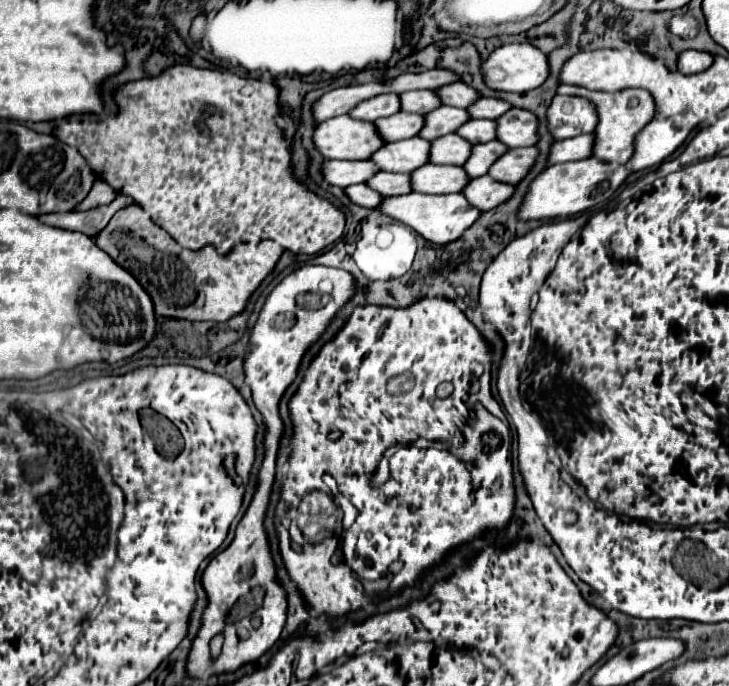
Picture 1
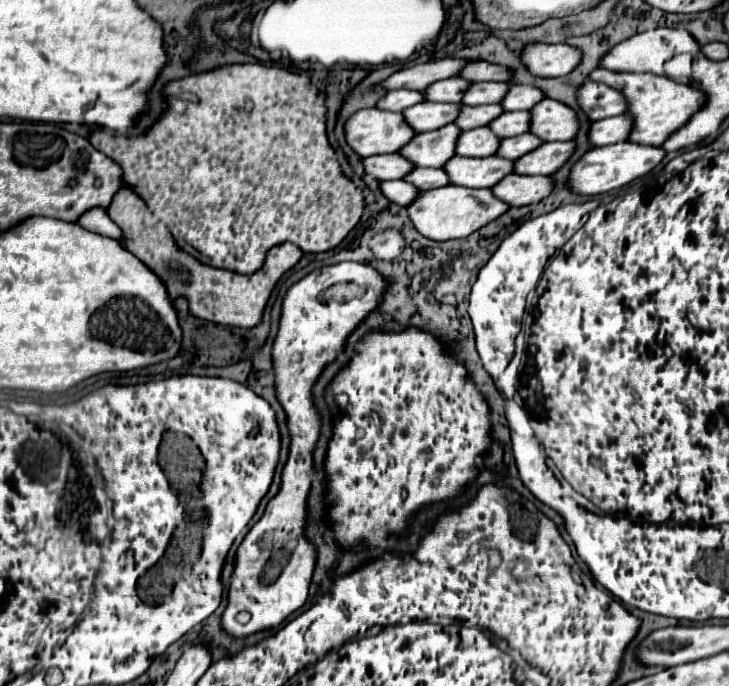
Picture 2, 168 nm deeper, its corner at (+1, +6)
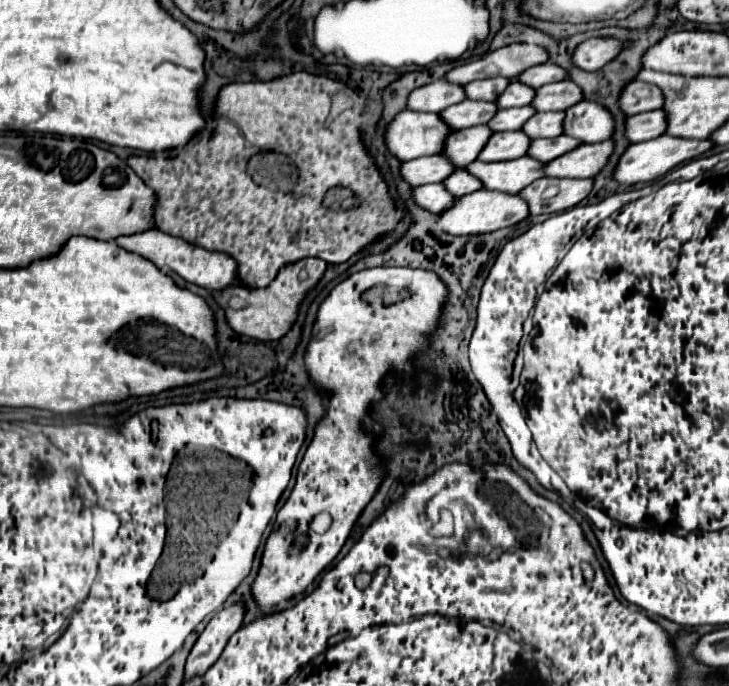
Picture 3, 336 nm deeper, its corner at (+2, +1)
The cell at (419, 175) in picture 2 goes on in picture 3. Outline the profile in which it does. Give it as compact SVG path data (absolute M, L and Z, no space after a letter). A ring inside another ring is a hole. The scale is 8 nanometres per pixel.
M457 170L455 174L451 174L445 182L447 190L455 196L465 196L465 194L471 194L471 192L477 192L481 190L481 180L473 178L473 174L469 174L467 170Z

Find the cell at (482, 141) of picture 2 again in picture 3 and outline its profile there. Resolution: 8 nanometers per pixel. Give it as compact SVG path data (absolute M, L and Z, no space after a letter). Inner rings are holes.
M517 130L517 132L497 132L491 136L483 152L479 154L481 162L503 162L503 160L515 160L527 154L531 146L531 138Z

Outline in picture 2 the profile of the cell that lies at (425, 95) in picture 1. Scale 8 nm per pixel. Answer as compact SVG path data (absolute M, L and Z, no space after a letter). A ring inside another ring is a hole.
M450 77L446 81L436 81L434 85L428 85L422 93L426 93L426 101L432 103L460 103L468 85L470 83L460 77Z

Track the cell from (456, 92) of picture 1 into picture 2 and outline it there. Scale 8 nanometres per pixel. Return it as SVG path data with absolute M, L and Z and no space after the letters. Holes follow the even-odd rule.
M470 83L462 103L464 105L484 105L484 103L498 103L508 91L506 83Z

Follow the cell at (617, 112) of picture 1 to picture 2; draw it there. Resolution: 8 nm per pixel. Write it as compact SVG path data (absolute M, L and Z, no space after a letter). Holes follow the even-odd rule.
M596 69L590 73L590 81L606 83L612 89L624 93L626 113L634 117L634 125L626 141L638 145L662 145L666 137L678 127L682 127L704 103L704 93L694 85L682 85L668 77L658 77L654 73L612 73L606 69Z

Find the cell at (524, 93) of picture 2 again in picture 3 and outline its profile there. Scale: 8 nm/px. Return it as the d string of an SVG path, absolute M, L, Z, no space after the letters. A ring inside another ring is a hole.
M563 80L563 82L541 86L537 90L533 106L537 110L541 110L541 112L567 110L567 106L575 106L581 100L585 100L581 88L575 82L571 82L571 80Z

